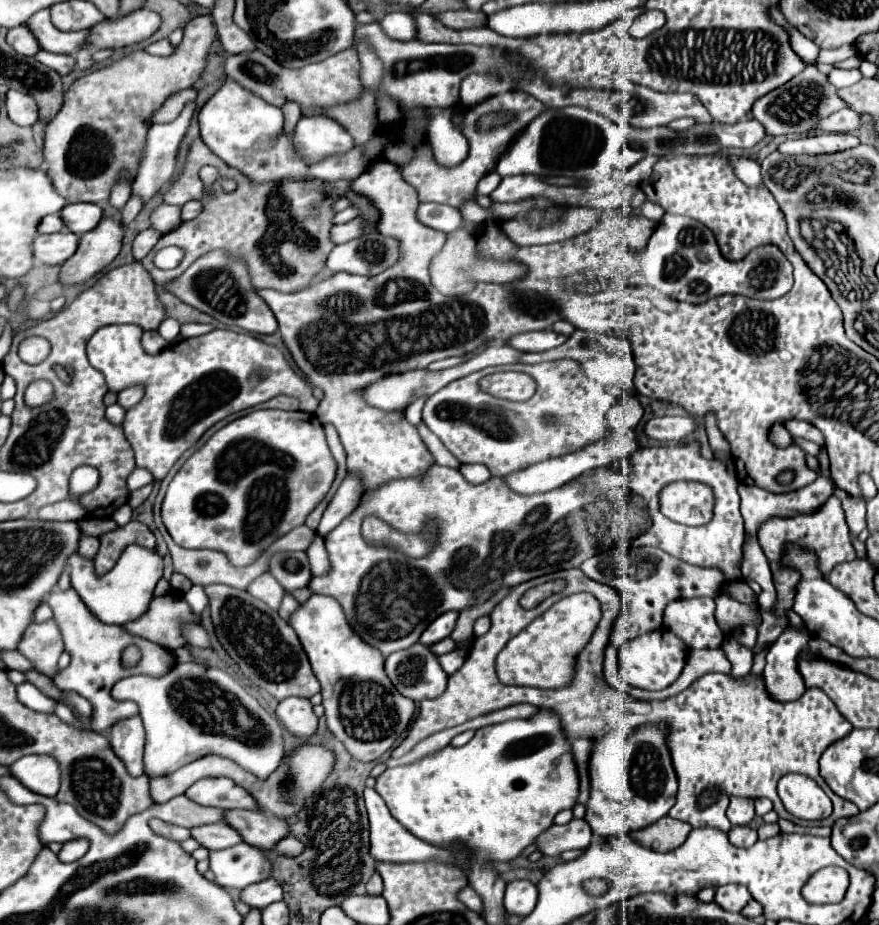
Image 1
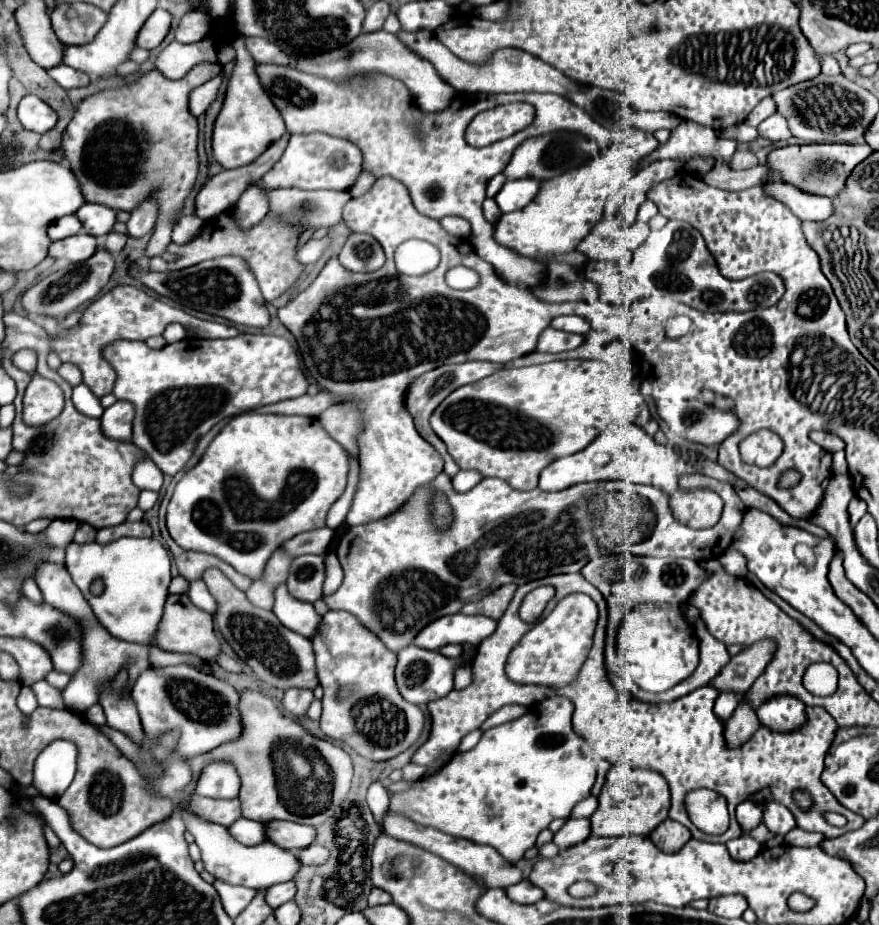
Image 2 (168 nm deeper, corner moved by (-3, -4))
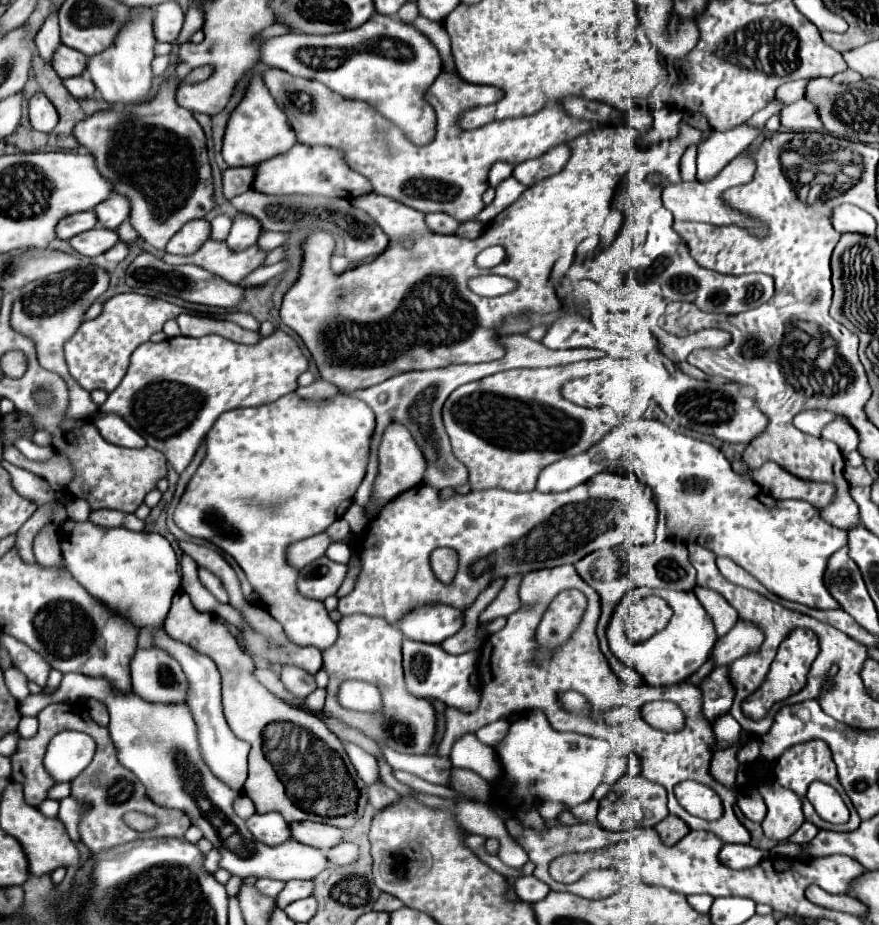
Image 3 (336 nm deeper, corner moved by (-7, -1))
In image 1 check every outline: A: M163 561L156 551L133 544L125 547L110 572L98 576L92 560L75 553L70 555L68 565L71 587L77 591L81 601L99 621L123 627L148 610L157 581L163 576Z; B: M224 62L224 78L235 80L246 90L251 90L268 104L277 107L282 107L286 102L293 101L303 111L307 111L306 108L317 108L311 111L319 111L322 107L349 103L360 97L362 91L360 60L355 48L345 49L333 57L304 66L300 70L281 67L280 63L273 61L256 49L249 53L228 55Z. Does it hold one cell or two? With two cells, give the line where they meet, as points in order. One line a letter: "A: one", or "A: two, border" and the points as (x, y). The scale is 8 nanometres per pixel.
A: one
B: one

